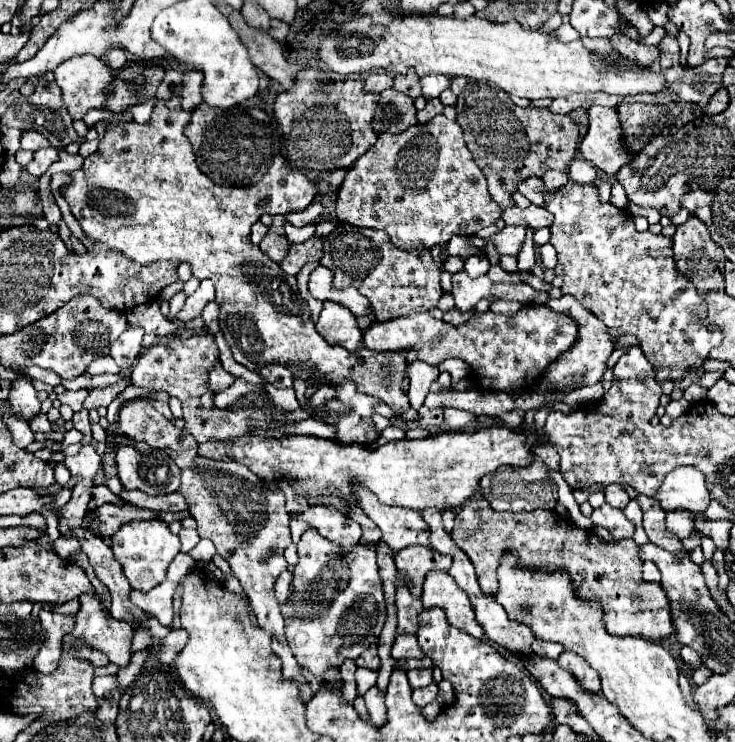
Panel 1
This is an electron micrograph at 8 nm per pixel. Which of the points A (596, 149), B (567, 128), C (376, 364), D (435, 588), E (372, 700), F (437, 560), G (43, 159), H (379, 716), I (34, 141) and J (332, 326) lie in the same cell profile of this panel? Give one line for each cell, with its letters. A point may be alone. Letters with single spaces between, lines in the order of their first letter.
A
B
C
D
E H
F
G
I
J

